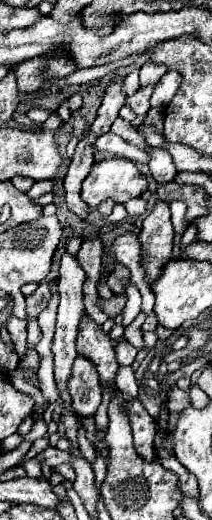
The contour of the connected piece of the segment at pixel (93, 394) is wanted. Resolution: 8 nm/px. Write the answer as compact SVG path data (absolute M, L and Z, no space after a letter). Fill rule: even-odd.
M77 356L73 364L73 380L69 382L69 394L73 396L73 408L81 416L91 416L101 404L101 382L95 364L85 356Z

